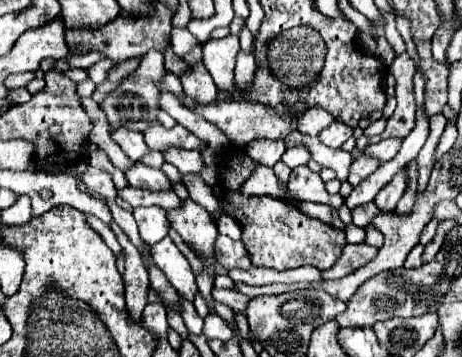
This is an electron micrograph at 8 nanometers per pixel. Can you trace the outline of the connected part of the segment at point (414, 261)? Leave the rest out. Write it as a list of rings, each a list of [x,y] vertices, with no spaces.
[[[417,244],[409,253],[409,257],[407,257],[405,261],[405,268],[420,268],[420,266],[422,266],[422,264],[420,264],[420,254],[423,253],[423,250],[424,246]]]

